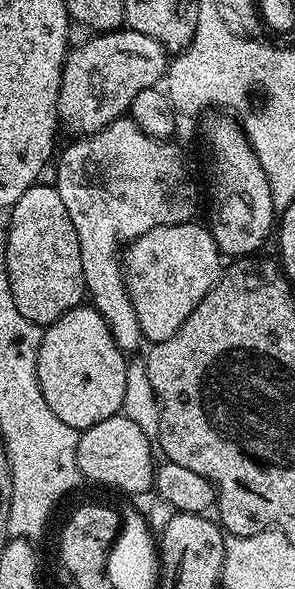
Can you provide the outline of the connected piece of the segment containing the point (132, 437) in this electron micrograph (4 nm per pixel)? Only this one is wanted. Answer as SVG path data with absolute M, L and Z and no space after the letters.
M122 414L105 418L105 422L97 422L91 428L82 429L79 432L77 442L77 466L80 477L84 481L92 480L95 484L104 484L107 488L116 488L119 492L128 492L135 496L138 492L151 492L155 483L157 462L151 457L151 440L145 436L144 431L136 422L131 422L129 418Z

